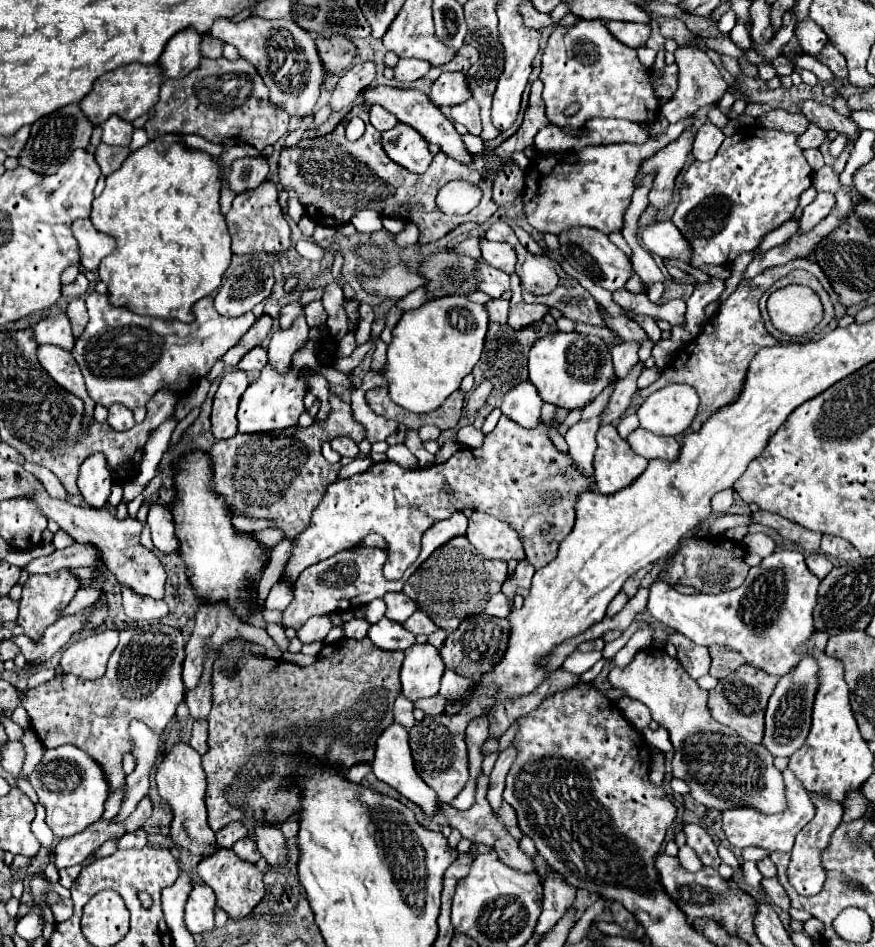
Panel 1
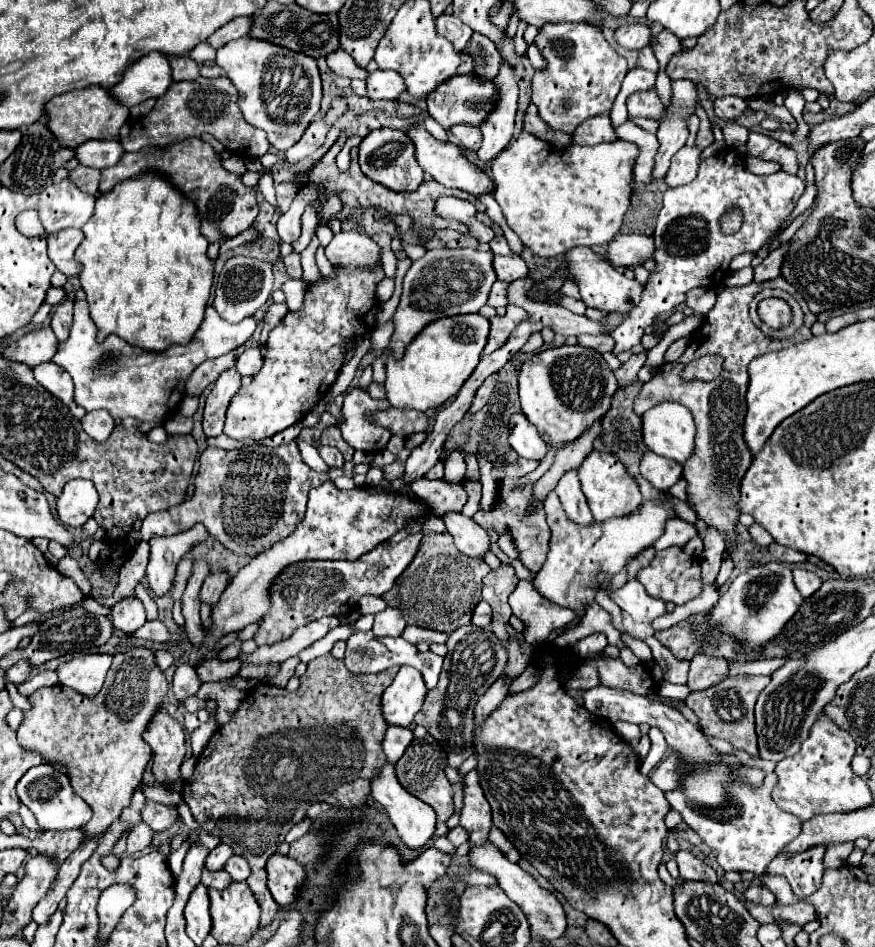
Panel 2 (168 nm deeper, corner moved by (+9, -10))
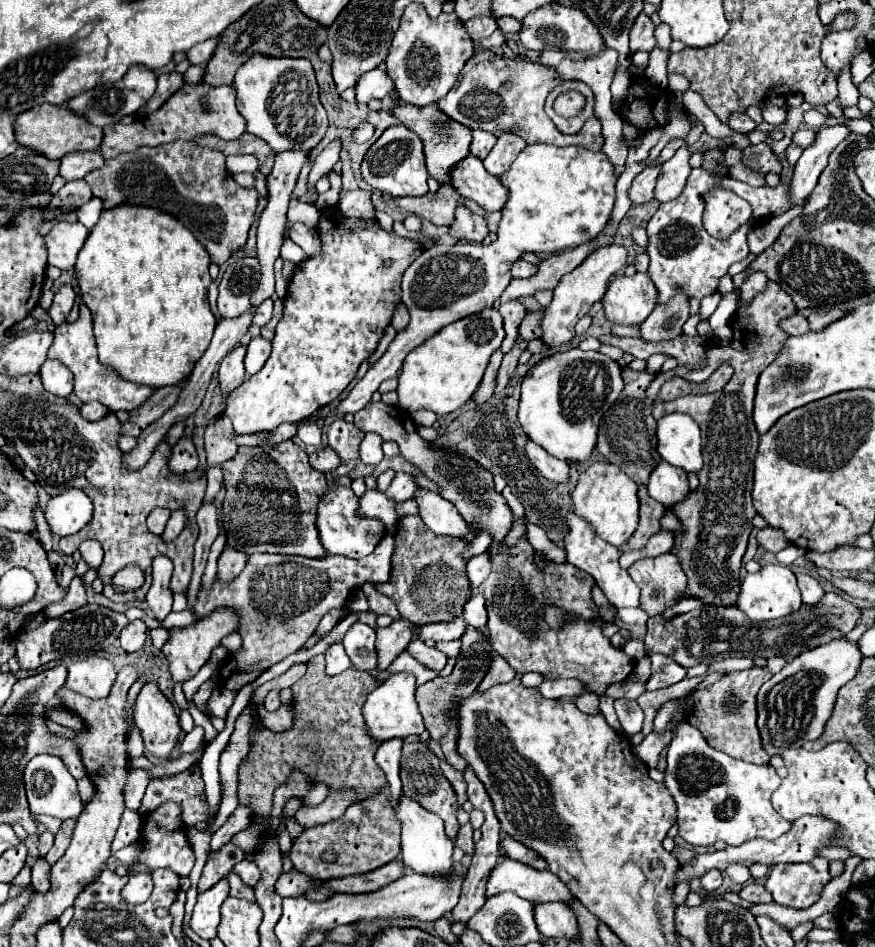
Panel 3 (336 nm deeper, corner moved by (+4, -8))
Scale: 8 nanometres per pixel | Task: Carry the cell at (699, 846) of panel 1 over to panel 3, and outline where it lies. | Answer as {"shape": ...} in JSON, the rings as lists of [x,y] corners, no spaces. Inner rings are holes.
{"shape":[[[709,870],[709,872],[705,872],[703,876],[701,876],[701,886],[703,886],[703,890],[707,890],[707,892],[715,892],[719,886],[721,886],[721,872],[719,870]]]}

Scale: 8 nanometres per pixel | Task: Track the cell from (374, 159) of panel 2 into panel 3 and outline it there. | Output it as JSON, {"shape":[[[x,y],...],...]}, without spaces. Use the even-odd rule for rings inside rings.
{"shape":[[[403,124],[389,126],[379,140],[367,150],[361,162],[363,180],[379,192],[387,192],[393,196],[423,196],[427,194],[427,168],[421,138],[405,128]]]}

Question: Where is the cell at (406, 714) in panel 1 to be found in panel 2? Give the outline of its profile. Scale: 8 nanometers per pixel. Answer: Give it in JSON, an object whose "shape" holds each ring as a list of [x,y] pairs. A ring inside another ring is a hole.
{"shape":[[[388,726],[386,730],[386,736],[384,736],[384,742],[382,742],[382,750],[386,754],[386,760],[390,764],[396,764],[400,760],[400,756],[404,754],[406,746],[414,740],[412,732],[406,728],[400,728],[400,726]]]}

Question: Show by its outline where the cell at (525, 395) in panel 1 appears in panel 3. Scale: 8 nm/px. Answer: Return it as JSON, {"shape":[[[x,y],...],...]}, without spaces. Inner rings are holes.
{"shape":[[[527,440],[525,452],[533,466],[551,482],[565,482],[569,478],[569,464],[565,460],[559,460],[551,454],[547,454],[539,444]]]}

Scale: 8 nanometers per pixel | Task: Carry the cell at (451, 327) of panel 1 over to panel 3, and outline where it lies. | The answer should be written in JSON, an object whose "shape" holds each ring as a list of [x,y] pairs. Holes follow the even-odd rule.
{"shape":[[[495,308],[483,310],[445,326],[407,354],[403,362],[403,372],[399,372],[397,376],[399,406],[407,412],[433,410],[439,416],[461,408],[477,390],[489,356],[501,346],[503,338],[503,318]]]}

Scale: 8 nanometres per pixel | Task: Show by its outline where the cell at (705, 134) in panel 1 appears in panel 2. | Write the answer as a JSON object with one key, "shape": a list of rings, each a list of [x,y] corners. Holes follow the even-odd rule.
{"shape":[[[684,146],[680,148],[670,164],[670,170],[666,174],[666,186],[668,188],[678,188],[694,180],[700,164],[700,150],[696,146]]]}

